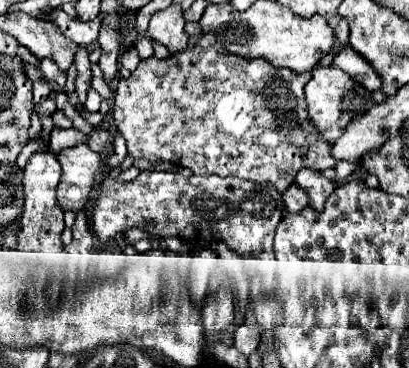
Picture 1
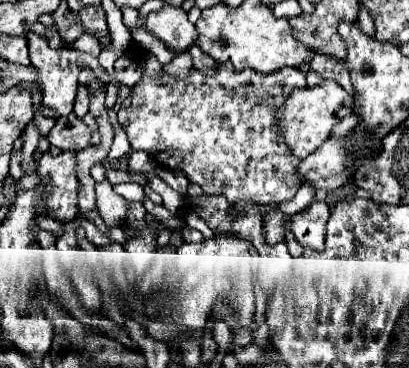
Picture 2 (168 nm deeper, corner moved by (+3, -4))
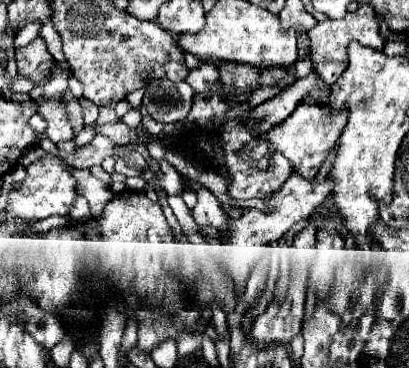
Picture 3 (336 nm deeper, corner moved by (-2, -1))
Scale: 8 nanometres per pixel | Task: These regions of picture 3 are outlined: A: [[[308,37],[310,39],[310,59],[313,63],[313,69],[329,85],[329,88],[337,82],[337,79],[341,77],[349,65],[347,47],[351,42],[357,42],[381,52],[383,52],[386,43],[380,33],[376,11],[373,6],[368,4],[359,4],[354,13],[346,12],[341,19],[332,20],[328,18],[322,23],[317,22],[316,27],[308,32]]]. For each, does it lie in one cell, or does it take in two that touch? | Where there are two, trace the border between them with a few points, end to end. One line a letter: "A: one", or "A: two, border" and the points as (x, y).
A: one

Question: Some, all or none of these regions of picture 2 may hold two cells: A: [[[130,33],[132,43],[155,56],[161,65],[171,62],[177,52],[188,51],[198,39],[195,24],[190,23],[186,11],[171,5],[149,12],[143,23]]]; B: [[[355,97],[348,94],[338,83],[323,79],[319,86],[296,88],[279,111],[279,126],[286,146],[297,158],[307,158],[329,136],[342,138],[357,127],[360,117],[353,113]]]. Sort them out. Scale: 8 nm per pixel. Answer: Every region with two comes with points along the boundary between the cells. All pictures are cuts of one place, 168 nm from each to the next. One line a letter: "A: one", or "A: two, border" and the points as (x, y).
A: two, border (143, 22), (144, 26), (153, 35), (175, 53)
B: two, border (352, 112), (348, 113), (329, 132), (330, 135)

